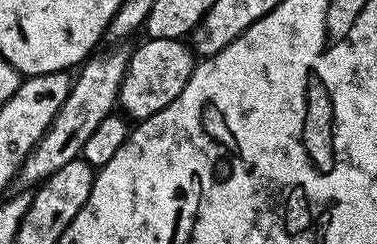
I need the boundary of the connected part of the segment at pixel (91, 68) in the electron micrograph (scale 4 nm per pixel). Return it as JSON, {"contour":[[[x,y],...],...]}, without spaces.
{"contour":[[[126,42],[107,49],[109,49],[107,52],[94,55],[82,63],[78,71],[79,77],[78,74],[74,77],[65,104],[61,106],[60,112],[57,112],[45,136],[31,150],[19,169],[17,180],[19,184],[25,185],[22,187],[31,188],[39,185],[62,165],[69,164],[70,160],[80,157],[85,141],[89,140],[91,133],[103,119],[116,109],[121,80],[124,79],[125,72],[128,70],[133,48],[130,43]]]}

